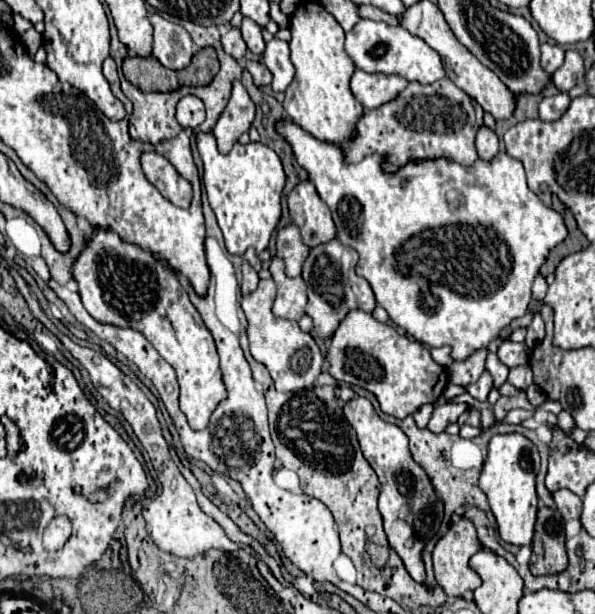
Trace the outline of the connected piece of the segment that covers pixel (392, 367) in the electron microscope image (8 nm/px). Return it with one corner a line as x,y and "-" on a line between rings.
351,311
341,321
329,341
327,359
331,363
329,373
335,379
371,391
377,397
381,411
397,419
417,413
425,403
435,403
449,383
447,369
431,359
431,351
423,343
399,335
395,327
379,323
365,311

